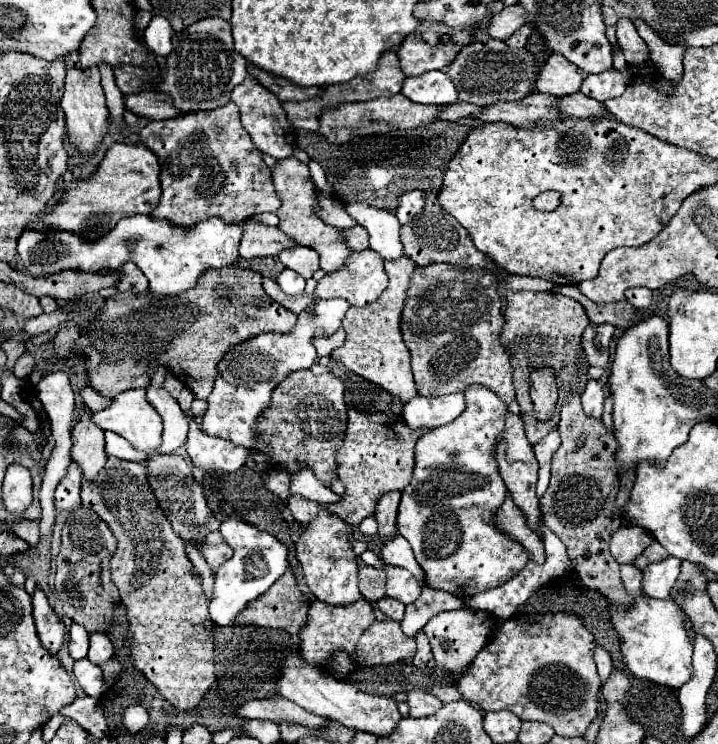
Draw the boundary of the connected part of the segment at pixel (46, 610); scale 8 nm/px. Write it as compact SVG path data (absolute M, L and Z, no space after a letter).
M35 586L35 592L33 592L33 618L35 618L35 626L37 626L41 644L49 652L57 652L63 644L65 626L63 626L61 618L49 606L47 596L39 586Z

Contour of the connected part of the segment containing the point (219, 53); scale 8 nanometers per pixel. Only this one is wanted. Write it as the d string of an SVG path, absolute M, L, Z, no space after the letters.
M205 18L173 34L173 50L167 56L165 70L159 74L159 82L155 84L155 88L167 94L179 112L189 114L197 110L213 110L213 108L227 104L231 100L233 88L241 84L245 76L247 76L247 60L241 54L237 54L237 50L233 48L233 36L231 36L229 22L223 18Z

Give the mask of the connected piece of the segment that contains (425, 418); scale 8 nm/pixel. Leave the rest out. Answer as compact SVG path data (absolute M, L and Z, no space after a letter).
M447 394L439 398L417 396L403 406L401 418L411 430L419 428L439 428L447 422L453 422L465 410L463 394Z

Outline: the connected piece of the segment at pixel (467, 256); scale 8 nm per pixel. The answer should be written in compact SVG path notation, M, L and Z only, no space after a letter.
M423 190L423 198L425 198L423 212L419 212L417 218L411 220L409 224L401 226L401 244L403 244L403 254L407 258L411 258L417 266L429 266L433 262L451 262L465 268L493 268L495 266L475 248L467 230L439 206L435 190Z

